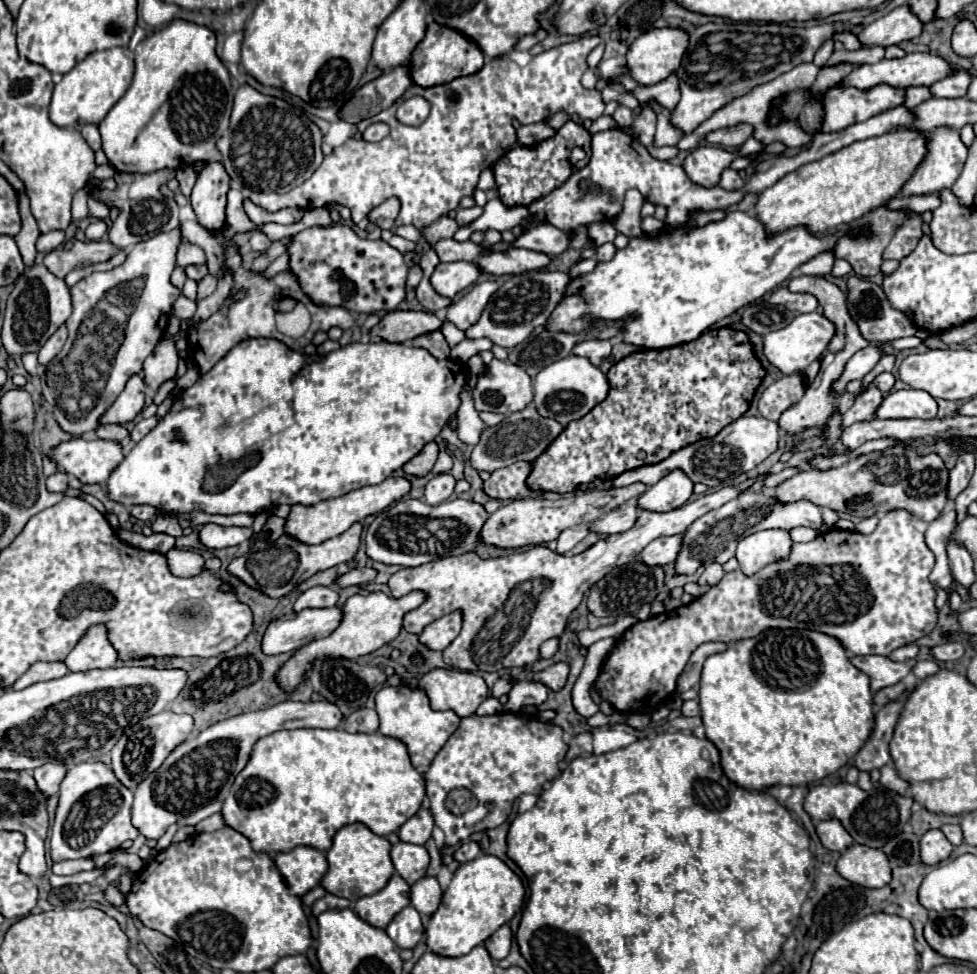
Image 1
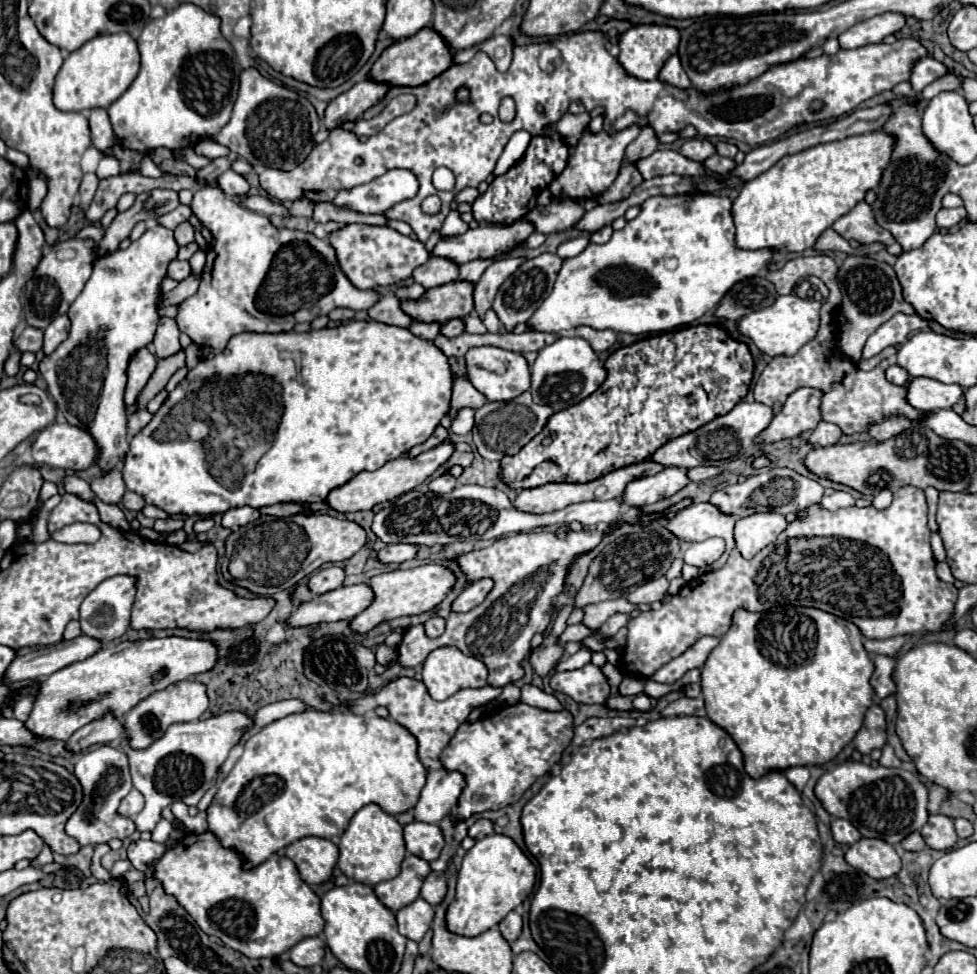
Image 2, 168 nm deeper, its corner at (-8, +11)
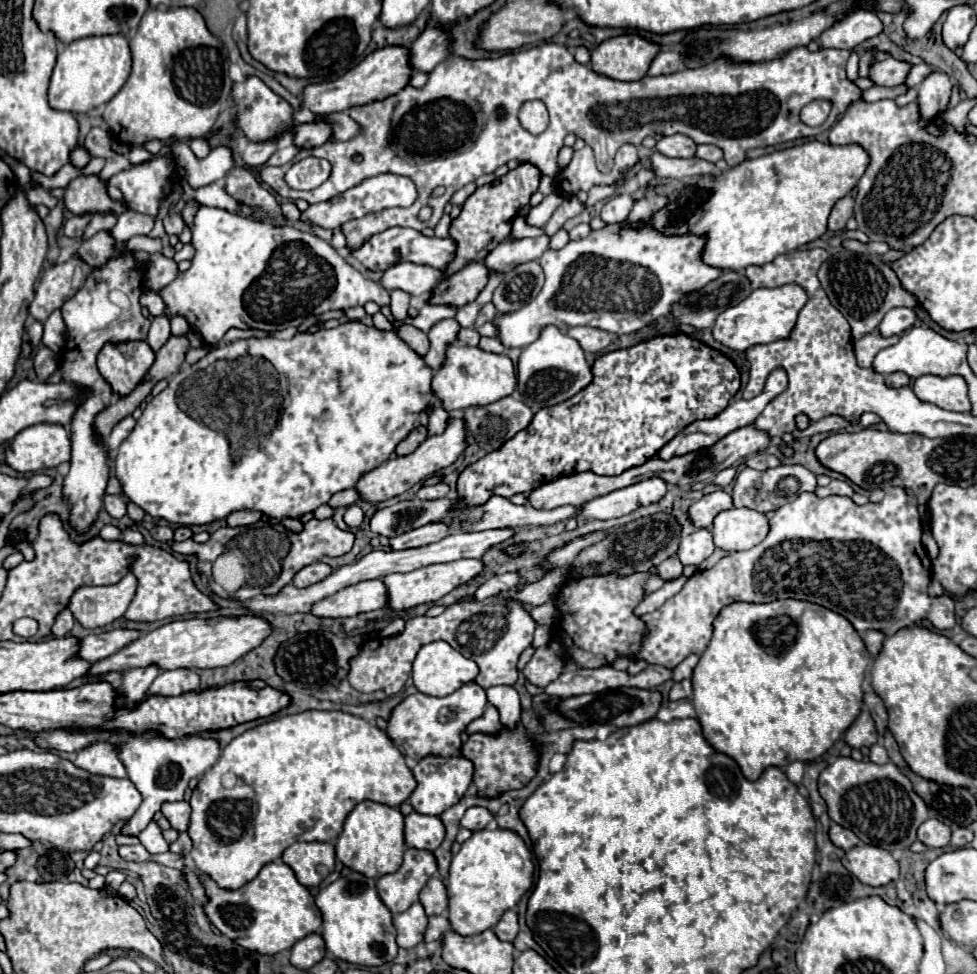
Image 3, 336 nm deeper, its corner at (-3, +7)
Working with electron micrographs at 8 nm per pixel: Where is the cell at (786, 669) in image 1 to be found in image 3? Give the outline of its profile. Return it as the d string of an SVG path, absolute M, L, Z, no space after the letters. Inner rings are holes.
M784 599L784 601L772 601L772 603L760 603L760 605L752 605L752 603L732 603L728 607L724 607L720 611L720 615L714 621L714 635L704 651L704 655L700 657L694 675L692 675L692 705L696 709L696 719L702 725L704 737L706 741L720 753L730 755L742 769L744 777L748 781L756 781L764 769L768 767L788 767L794 761L814 761L820 755L824 755L838 739L842 733L846 733L846 729L856 721L856 717L860 715L862 709L862 681L864 681L864 673L868 667L868 659L870 653L866 651L860 635L856 633L856 629L852 629L850 621L844 621L844 617L840 617L838 613L832 613L830 609L824 609L820 605L812 605L806 601L792 601L792 599Z

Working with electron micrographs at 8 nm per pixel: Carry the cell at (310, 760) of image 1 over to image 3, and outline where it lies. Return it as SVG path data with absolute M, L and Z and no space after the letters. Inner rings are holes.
M302 711L256 725L224 747L220 761L204 773L200 785L190 797L192 819L188 835L192 837L192 861L200 873L208 873L220 887L238 889L252 881L258 871L282 855L294 841L330 841L342 831L348 813L360 801L376 801L388 807L400 807L412 791L416 779L408 769L400 749L388 735L370 721L344 711ZM230 771L238 775L232 789L224 789L220 779Z

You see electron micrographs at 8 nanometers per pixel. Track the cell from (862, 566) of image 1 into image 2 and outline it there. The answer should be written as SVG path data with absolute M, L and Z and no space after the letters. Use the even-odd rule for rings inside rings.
M901 487L899 491L895 491L893 501L887 509L875 509L873 505L853 505L837 511L827 511L819 503L799 509L797 519L789 521L787 529L779 535L779 545L767 545L753 559L745 559L741 557L741 553L731 551L727 563L719 571L709 571L689 581L677 595L669 597L661 609L649 609L633 617L627 623L629 635L621 655L621 671L635 677L651 677L671 659L685 653L697 639L705 635L723 637L729 631L735 609L765 611L775 605L817 607L855 623L869 639L953 629L953 625L947 625L947 621L953 617L955 611L957 589L953 583L943 583L937 579L929 535L931 531L927 527L927 503L923 491L917 487Z

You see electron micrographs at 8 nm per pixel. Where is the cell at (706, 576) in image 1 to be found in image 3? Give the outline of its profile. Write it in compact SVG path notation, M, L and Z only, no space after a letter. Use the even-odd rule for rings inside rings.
M696 529L688 537L682 539L678 549L678 559L682 565L700 565L714 553L714 539L712 533L706 529Z

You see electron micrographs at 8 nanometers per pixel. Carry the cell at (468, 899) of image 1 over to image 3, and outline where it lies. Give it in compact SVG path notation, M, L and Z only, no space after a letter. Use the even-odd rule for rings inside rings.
M482 829L472 833L472 837L462 843L462 849L458 851L458 855L454 855L450 865L446 889L448 889L448 921L452 931L456 931L458 935L478 935L486 929L492 929L500 921L500 917L508 909L514 909L516 903L524 897L524 893L532 887L532 877L534 877L532 855L516 833L508 829L494 829L494 831Z

